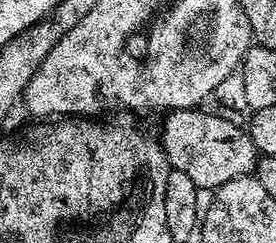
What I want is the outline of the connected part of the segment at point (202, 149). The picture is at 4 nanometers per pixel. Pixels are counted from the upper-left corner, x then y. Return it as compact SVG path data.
M203 108L172 110L163 122L161 141L171 169L185 172L200 191L213 192L229 180L251 174L256 169L257 151L250 133L234 126L219 114L206 114Z

